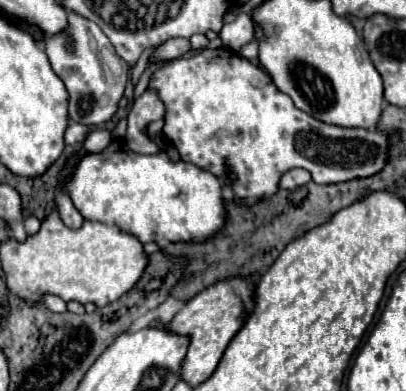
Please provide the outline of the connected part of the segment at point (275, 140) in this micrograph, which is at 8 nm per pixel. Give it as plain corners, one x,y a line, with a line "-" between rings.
171,38
153,50
149,62
161,64
149,78
149,90
155,90
165,104
165,138
177,148
183,162
191,162
197,168
215,174
221,182
225,182
229,174
231,190
235,192
233,202
239,206
253,206
263,198
275,196
281,176
291,168
309,170
317,184
335,184
373,176
385,164
387,142
383,132
331,126
305,114
273,84
271,76
261,66
241,58
233,50
203,48
193,52
187,38

